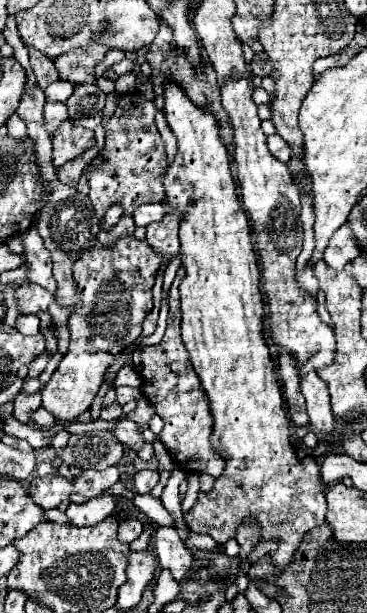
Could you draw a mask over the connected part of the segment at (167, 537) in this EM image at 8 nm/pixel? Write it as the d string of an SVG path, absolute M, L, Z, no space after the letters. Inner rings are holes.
M153 525L151 545L153 545L155 557L159 559L159 565L171 569L177 581L183 581L191 567L191 553L181 543L177 529L165 527L165 525Z

